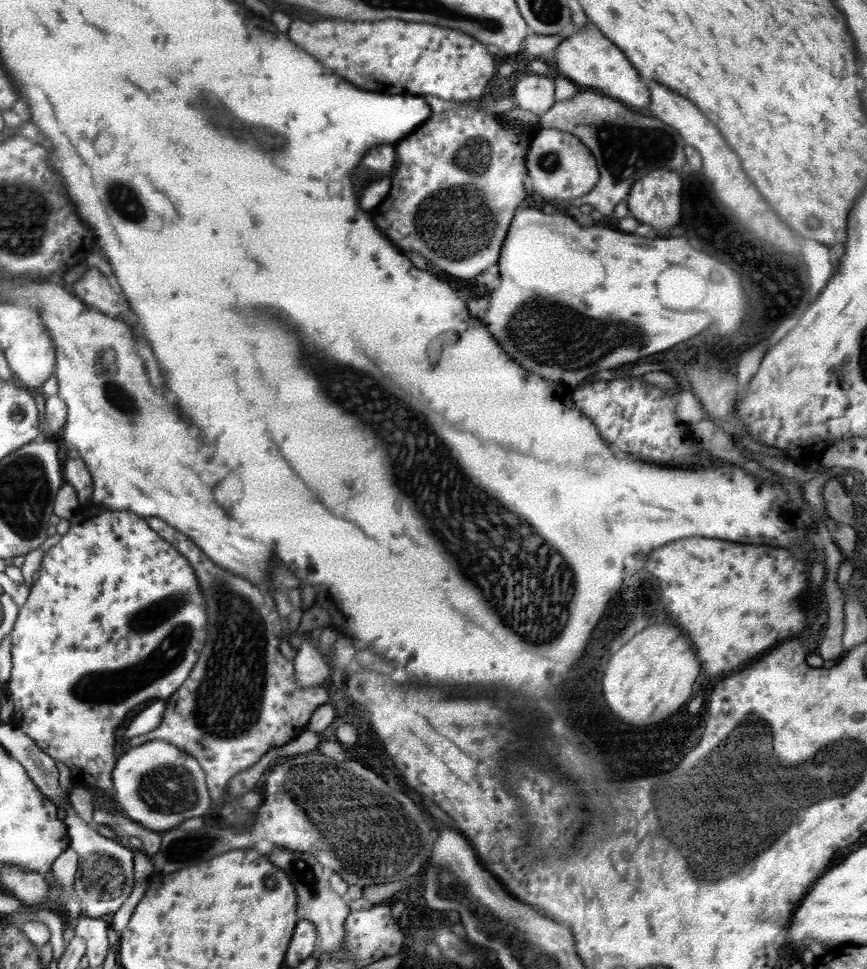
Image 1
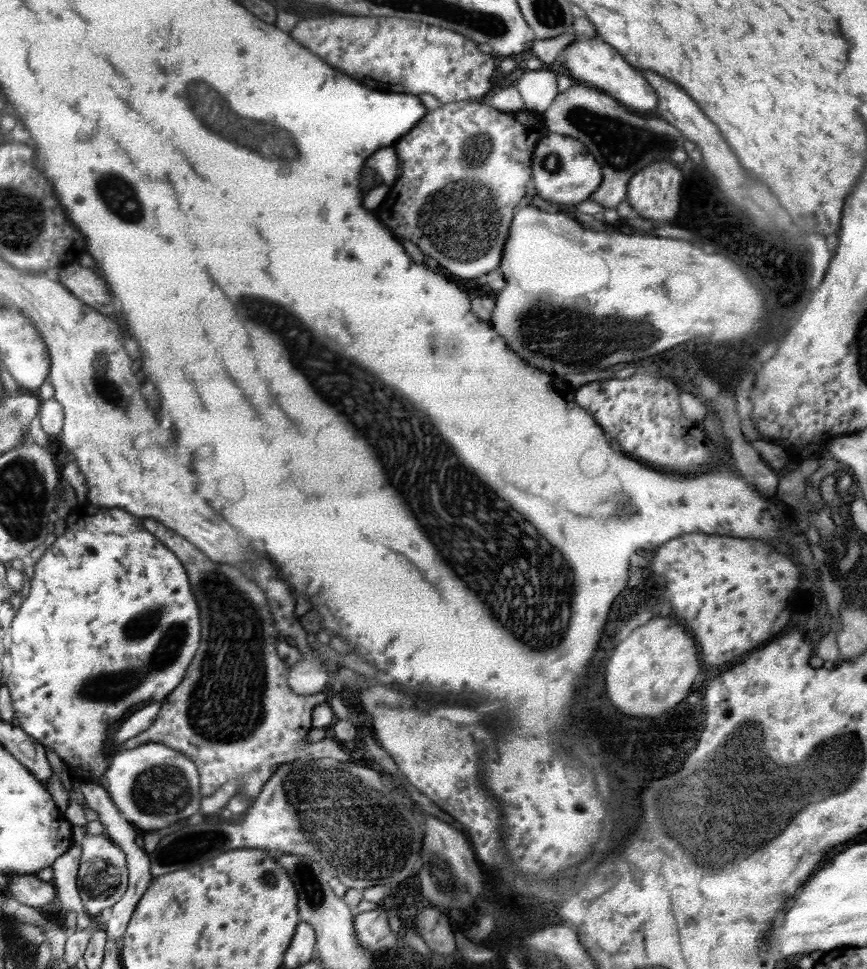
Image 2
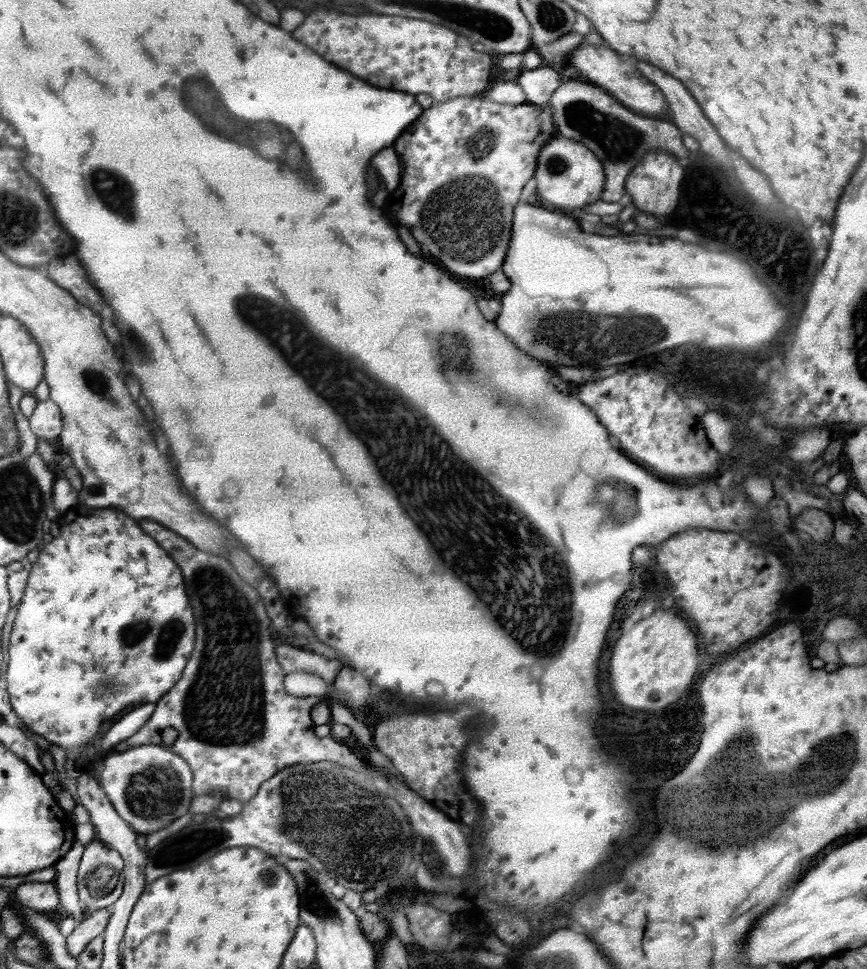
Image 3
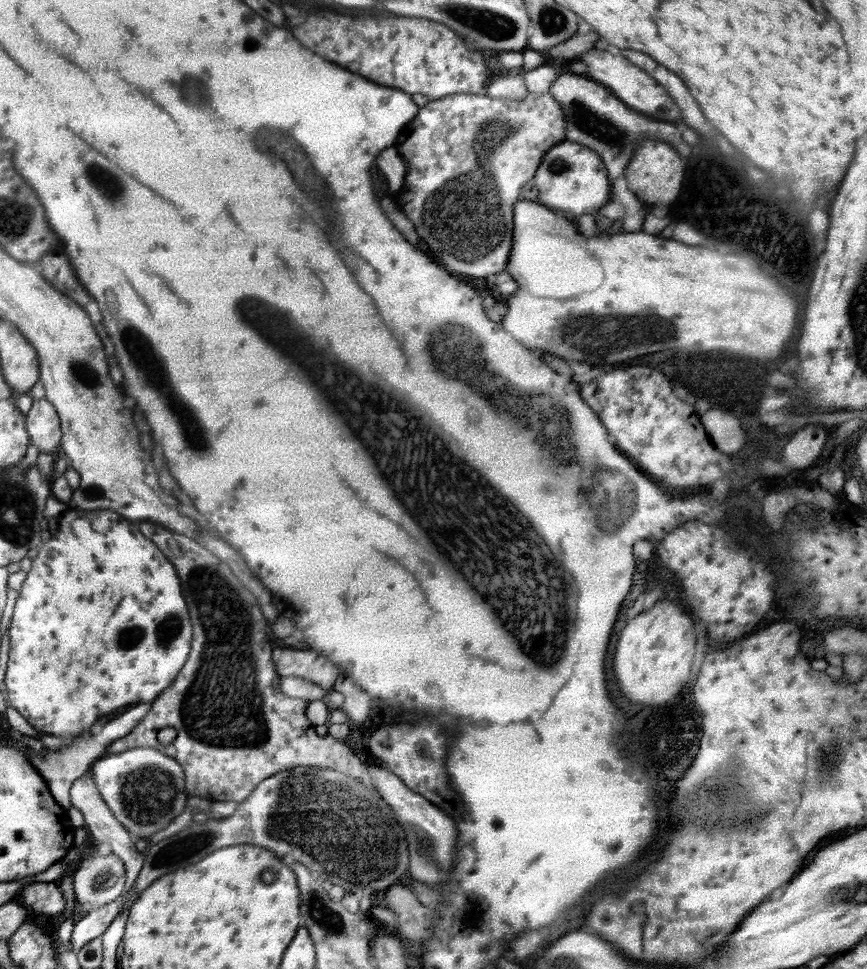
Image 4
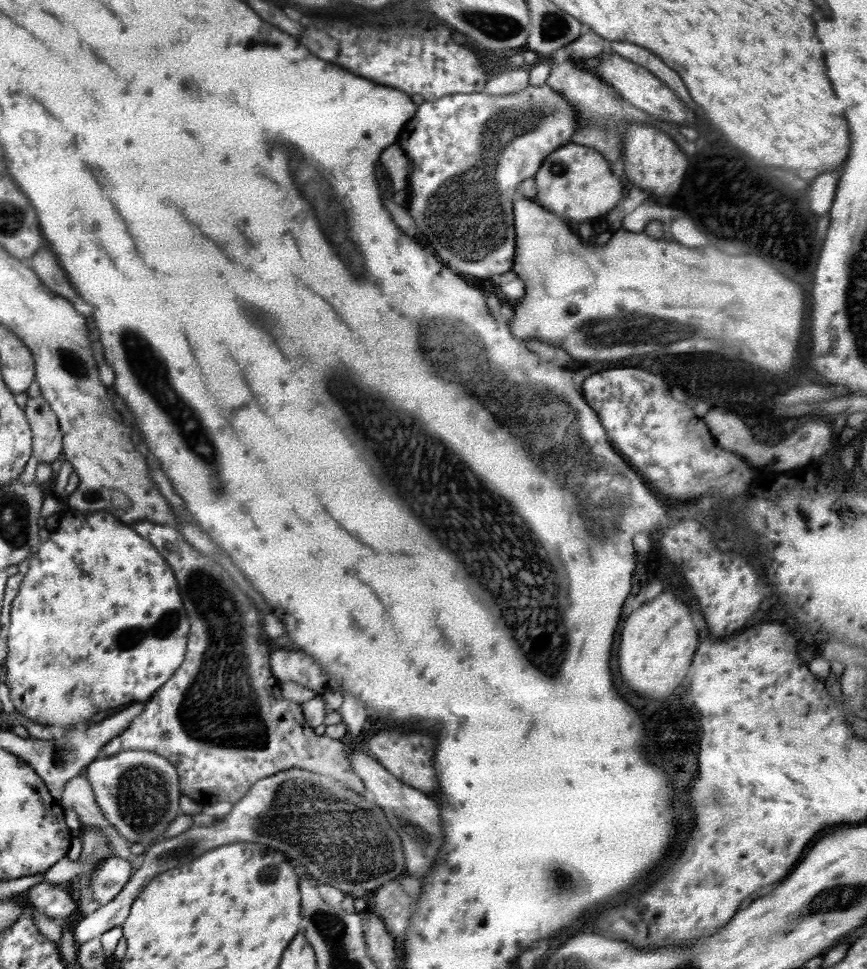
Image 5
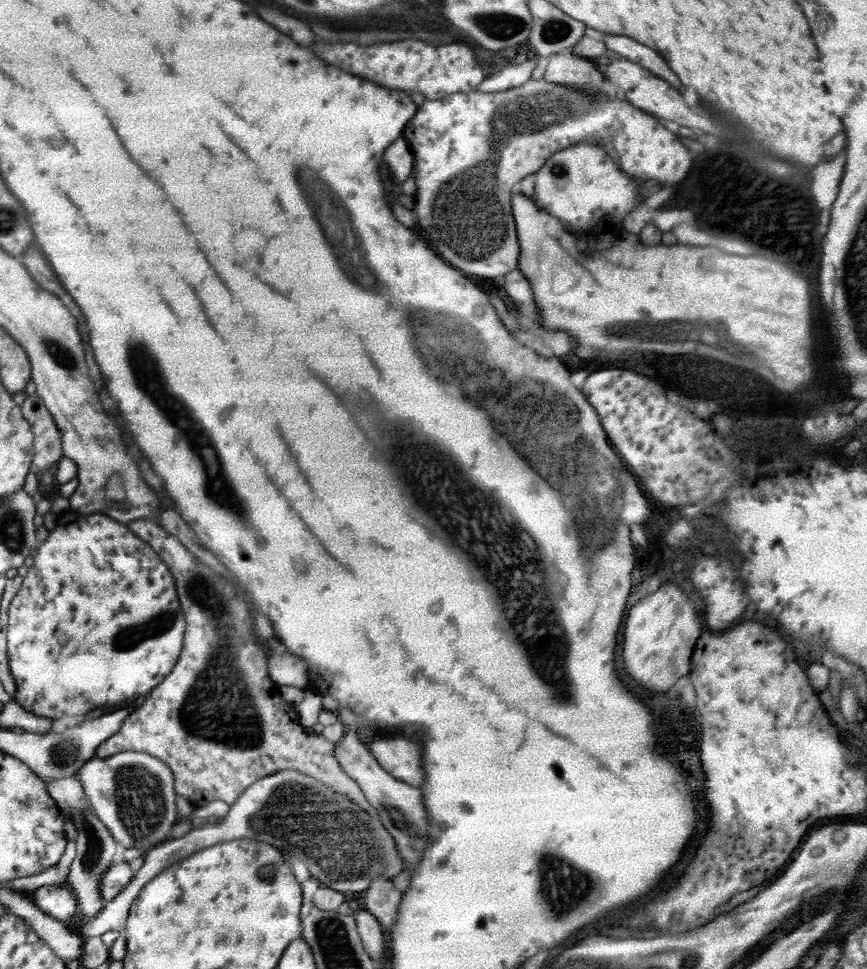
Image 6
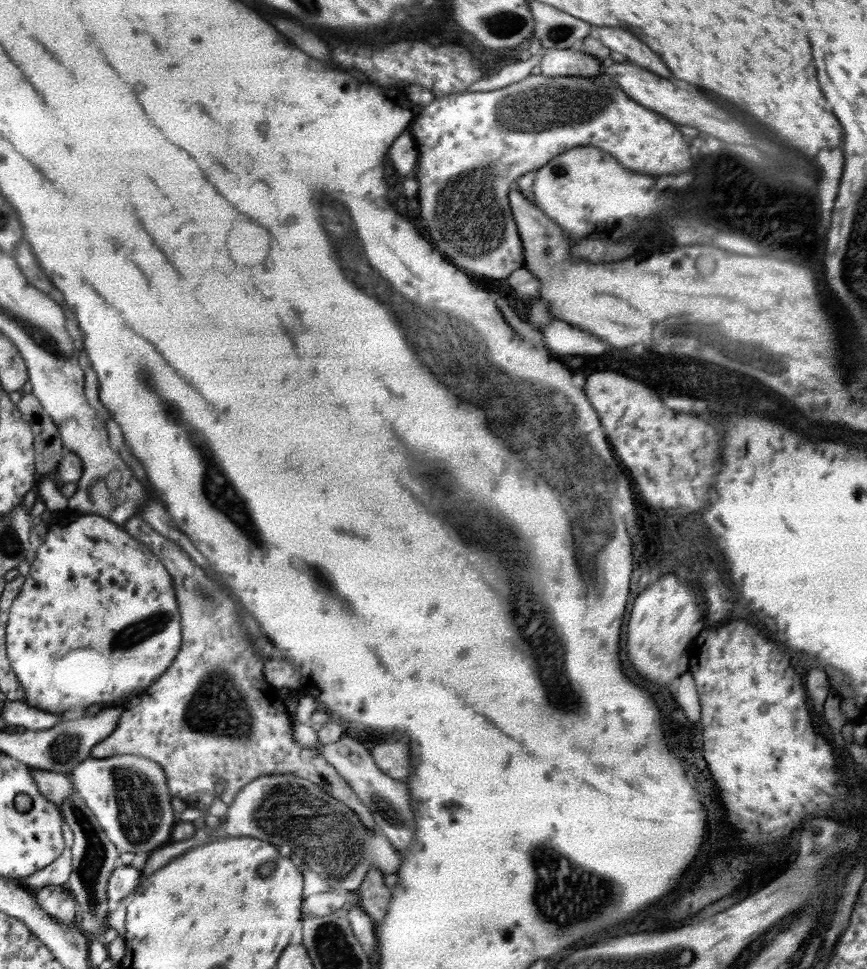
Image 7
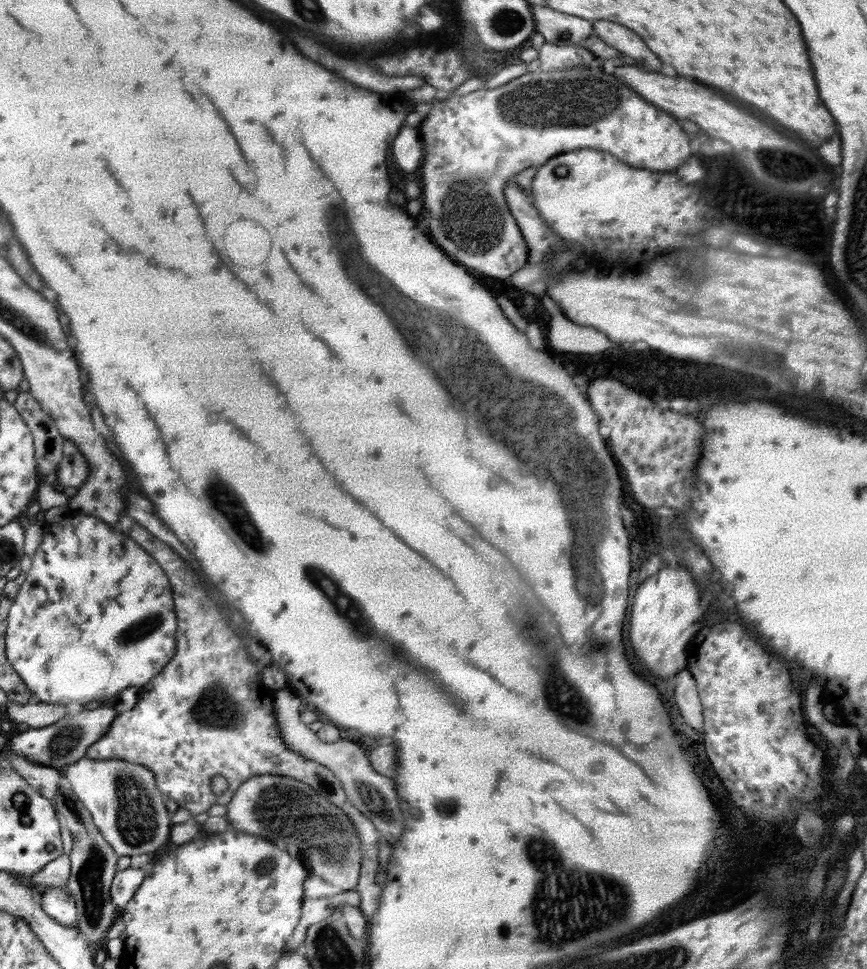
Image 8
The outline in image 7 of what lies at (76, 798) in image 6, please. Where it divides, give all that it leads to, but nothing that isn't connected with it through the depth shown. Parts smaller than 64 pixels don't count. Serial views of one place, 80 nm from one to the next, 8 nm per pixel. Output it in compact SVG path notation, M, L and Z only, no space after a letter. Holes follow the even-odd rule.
M28 769L38 790L50 801L61 806L63 800L75 793L70 776L63 773Z

